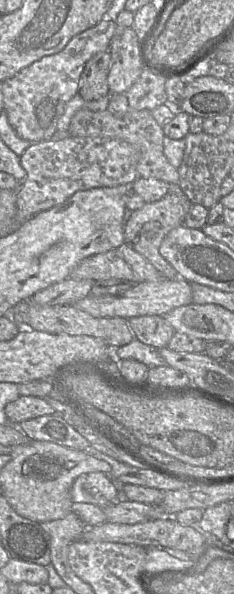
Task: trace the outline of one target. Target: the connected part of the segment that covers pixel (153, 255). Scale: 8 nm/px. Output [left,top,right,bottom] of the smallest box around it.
[124,184,193,280]

